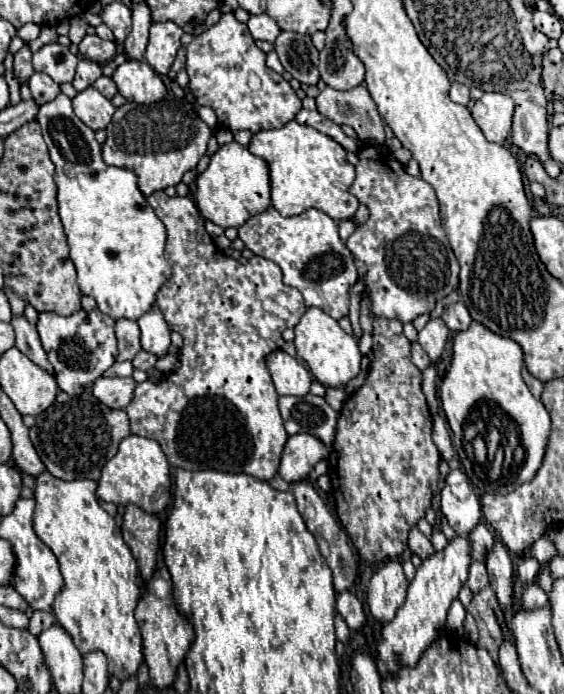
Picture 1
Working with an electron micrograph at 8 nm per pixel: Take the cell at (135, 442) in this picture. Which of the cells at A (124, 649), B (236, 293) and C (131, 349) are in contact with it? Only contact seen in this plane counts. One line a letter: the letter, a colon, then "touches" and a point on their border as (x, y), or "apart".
A: touches (95, 492)
B: touches (158, 443)
C: apart

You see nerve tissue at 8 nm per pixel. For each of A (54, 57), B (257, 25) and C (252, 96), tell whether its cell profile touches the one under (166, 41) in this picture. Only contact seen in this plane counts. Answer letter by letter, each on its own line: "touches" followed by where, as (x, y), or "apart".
A: apart
B: apart
C: touches (180, 40)

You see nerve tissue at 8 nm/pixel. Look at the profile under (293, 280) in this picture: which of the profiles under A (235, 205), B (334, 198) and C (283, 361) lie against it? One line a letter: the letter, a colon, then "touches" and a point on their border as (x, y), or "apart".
A: touches (253, 214)
B: touches (303, 212)
C: apart

